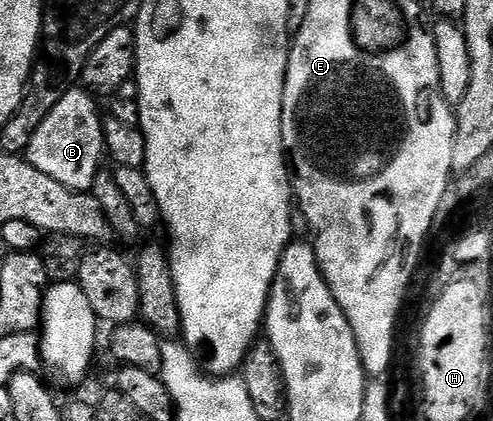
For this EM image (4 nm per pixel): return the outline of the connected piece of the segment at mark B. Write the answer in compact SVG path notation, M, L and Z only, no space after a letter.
M71 86L66 90L48 117L40 121L40 129L32 133L24 158L40 169L40 173L52 177L52 181L60 181L60 185L73 191L90 193L94 190L99 171L104 167L102 155L104 159L106 134L102 131L103 116L98 116L99 100L89 90L78 87Z

